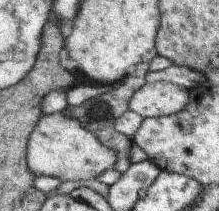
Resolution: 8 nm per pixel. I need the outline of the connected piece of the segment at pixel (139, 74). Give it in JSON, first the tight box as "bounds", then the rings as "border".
{"bounds":[64,63,148,173],"border":[[[140,63],[134,70],[135,74],[122,78],[121,82],[113,85],[112,90],[88,99],[79,106],[70,106],[70,108],[64,112],[68,115],[77,117],[85,125],[86,129],[96,132],[106,147],[114,148],[114,151],[116,152],[116,163],[114,169],[120,173],[123,171],[130,171],[131,165],[129,164],[127,157],[128,153],[131,152],[131,144],[133,142],[129,137],[121,136],[121,134],[114,129],[114,123],[121,114],[129,111],[129,102],[133,93],[135,93],[140,86],[145,84],[145,79],[143,79],[143,77],[147,71],[148,63]]]}

